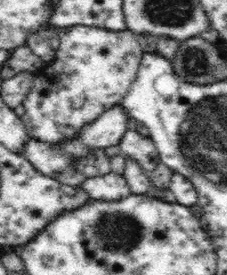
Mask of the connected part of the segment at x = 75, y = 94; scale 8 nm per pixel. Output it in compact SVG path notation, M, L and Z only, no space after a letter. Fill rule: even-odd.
M72 26L59 28L58 36L61 45L59 50L55 51L55 59L36 75L31 89L27 91L27 97L23 97L21 103L25 107L22 120L29 137L49 142L51 146L74 138L85 125L93 123L95 119L99 119L102 114L119 104L135 81L144 55L135 33L129 29L111 31L99 27Z

